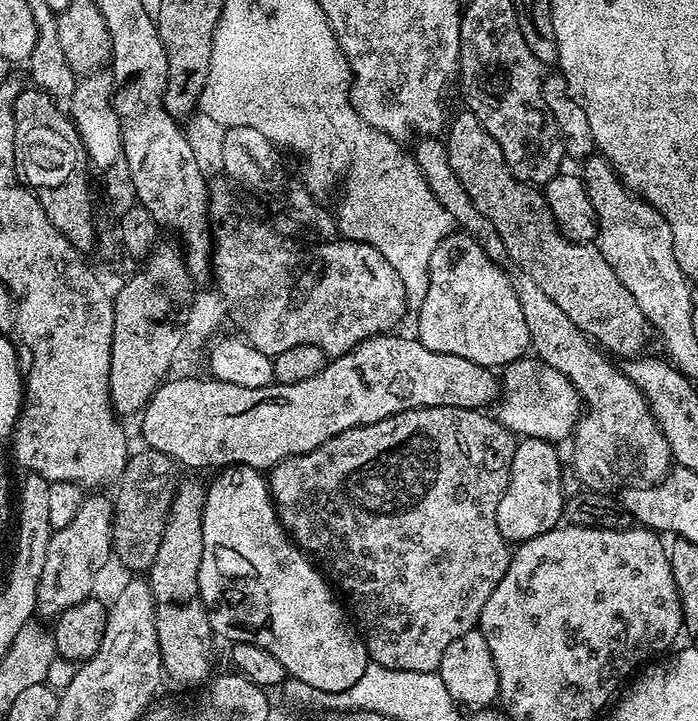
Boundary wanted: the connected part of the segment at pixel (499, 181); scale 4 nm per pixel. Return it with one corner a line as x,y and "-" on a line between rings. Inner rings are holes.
461,110
456,116
456,121
449,123
446,128
446,143
448,145
448,153
450,154
450,166
452,172
458,178
458,182
462,182
462,186
466,190
466,194
470,194
470,202
474,205
483,216
490,218
490,222
494,222
494,230
498,230
498,238
502,238
502,246
506,246
506,254
511,263
516,263
515,267
521,272
530,274
530,278
534,278
534,283
546,293
546,298
550,298
550,302
554,302
554,306
558,306
564,313
566,318
570,318
570,322
574,322
574,326
578,326
582,331
592,339
597,345
604,348
605,351
630,358
639,355
648,338
650,336
650,325
646,314
642,314
638,302
634,302
634,294
630,294
630,290
626,290
626,286
622,286
618,274
614,274
614,270
610,270
610,262
606,262
606,258
600,253
599,247
592,242
573,242
561,232
558,222
554,218
554,214
550,210
550,206
546,202
543,191
537,185
527,184
524,180
520,180
510,170
510,166
506,162
506,158
502,154
502,146
498,146
498,142
494,142
494,138
490,134
490,130
486,130
486,126
482,126
482,122
478,122
478,118
474,113
467,110

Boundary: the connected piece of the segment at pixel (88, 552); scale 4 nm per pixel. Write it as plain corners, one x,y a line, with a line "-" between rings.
104,494
85,495
78,514
67,526
55,529
46,550
46,563
42,566
42,578
38,578
36,610
42,617
61,616
70,606
89,599
93,595
96,575
107,566
112,555
112,510
113,501

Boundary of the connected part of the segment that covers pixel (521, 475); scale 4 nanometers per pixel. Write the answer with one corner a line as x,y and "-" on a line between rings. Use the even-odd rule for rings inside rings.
529,436
521,439
514,450
508,485
498,502
496,521
498,530
510,542
523,542
534,538
561,523
566,499
560,473
562,463
556,453
557,445
551,440

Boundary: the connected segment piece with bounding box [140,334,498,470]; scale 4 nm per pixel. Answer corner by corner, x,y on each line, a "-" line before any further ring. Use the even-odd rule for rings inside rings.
381,334
379,336
371,336
369,340
363,340
361,344
354,346
346,354
331,357
328,364
322,370
318,370
318,374
314,374
314,378
305,378
302,382
290,382
289,384
273,382
261,388
251,388
250,386
234,386
230,382
222,382
215,378
202,380
203,378
199,375
184,378
181,381
165,379
164,383
156,389
156,393
149,398
147,406
142,410
144,421
141,422
140,428
144,431
143,443
147,447
166,454
171,460
176,461
177,465
183,467
185,464
188,468
212,468
211,470
219,470
234,464
245,464
251,468
270,470
278,462
282,462
291,456
301,456
310,450
314,450
318,446
322,446
322,442
326,442
346,430
357,428
363,424
382,422
382,418
390,418
399,412
414,410
415,408
437,408
438,406
484,410
487,409
488,403
489,407
497,399
498,376
493,369
483,368
478,362
470,362
470,358
458,358
458,354
438,354
434,350
426,350
426,346
422,346
419,338
413,338
411,335
409,335
410,337
392,335
396,334

